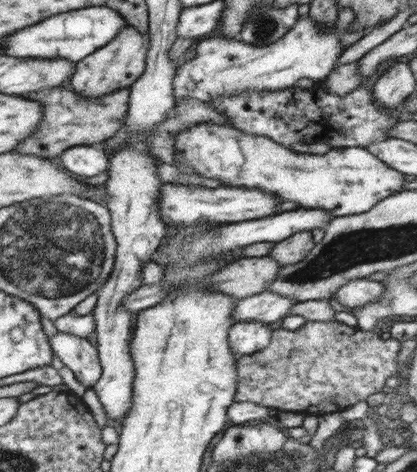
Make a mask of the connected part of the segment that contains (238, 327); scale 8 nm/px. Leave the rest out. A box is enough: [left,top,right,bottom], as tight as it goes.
[229,322,272,355]

